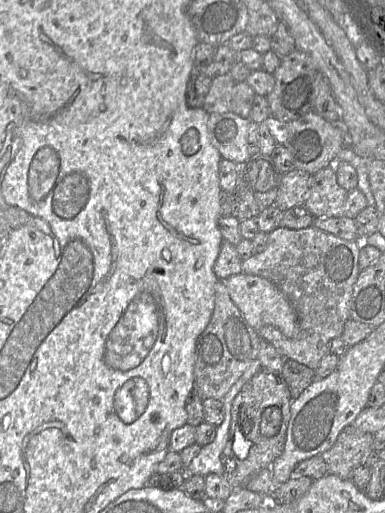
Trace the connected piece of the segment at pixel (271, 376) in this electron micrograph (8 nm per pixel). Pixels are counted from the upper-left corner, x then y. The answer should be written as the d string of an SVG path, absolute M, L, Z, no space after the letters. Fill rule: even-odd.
M261 369L240 390L232 402L228 442L222 452L223 476L232 489L244 487L258 473L269 469L283 452L293 399L290 390L278 372ZM241 432L249 445L246 459L240 460L232 450L235 433Z

